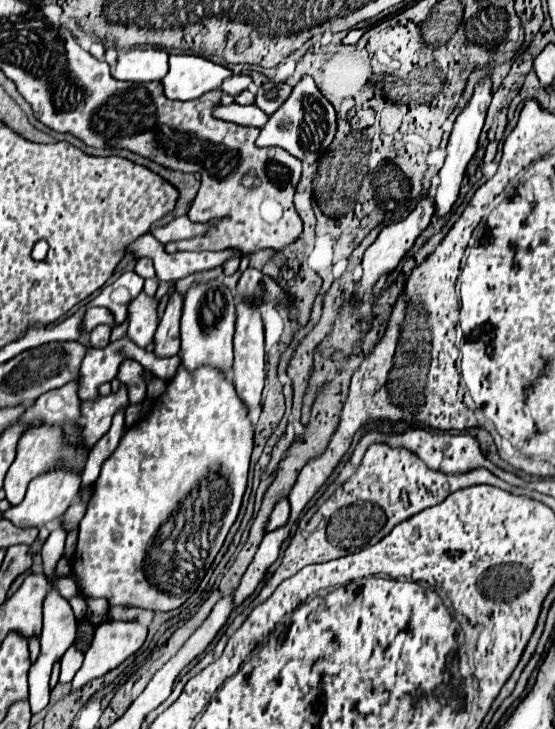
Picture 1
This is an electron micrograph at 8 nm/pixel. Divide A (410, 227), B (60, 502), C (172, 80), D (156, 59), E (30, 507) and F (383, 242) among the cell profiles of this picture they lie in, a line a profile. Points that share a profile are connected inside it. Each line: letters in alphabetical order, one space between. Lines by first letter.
A F
B E
C
D

